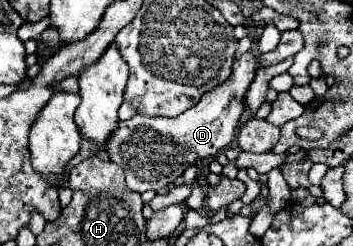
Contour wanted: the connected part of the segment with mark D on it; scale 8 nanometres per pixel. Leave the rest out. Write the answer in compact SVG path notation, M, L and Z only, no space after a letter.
M248 51L246 55L242 55L232 69L232 75L226 83L222 83L218 89L206 93L202 97L202 101L198 105L194 105L192 109L188 109L186 113L174 117L174 119L166 119L166 117L150 117L150 115L134 115L128 121L120 121L116 131L112 131L112 135L106 139L106 153L110 157L112 163L120 165L126 173L126 185L136 191L136 193L144 193L144 191L156 191L156 187L166 187L170 181L176 181L184 169L192 163L196 163L198 159L204 157L214 157L218 151L226 149L232 139L236 137L236 125L238 119L242 115L242 105L244 105L244 95L250 87L250 83L254 81L256 75L256 57Z

